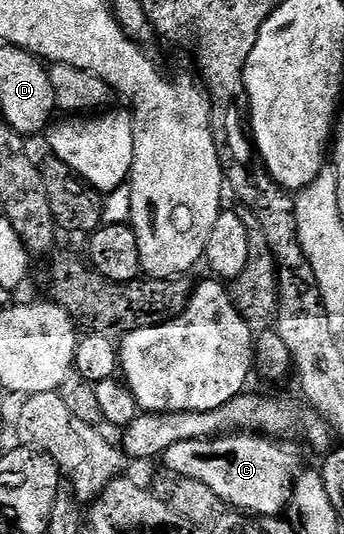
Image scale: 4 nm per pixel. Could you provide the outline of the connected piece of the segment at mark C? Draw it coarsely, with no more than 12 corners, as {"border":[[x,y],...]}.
{"border":[[260,433],[179,441],[164,470],[253,517],[281,515],[302,464]]}

